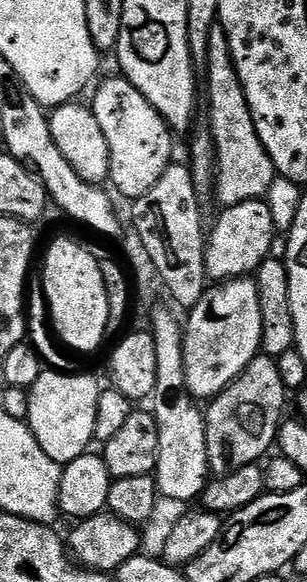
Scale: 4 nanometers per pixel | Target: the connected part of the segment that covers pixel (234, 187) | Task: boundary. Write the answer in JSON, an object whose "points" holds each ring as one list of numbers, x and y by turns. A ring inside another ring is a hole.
{"points":[[214,29,209,34,209,44,203,56,205,79,203,75,203,95,209,98,209,124,207,130,213,136,213,148,217,154,215,182,212,194,217,194,222,208,234,207,243,201,264,200,274,179,278,178,263,141,255,129,251,109,243,93,241,82,237,80,237,71,233,67,233,58,229,53,229,42,225,32]]}

